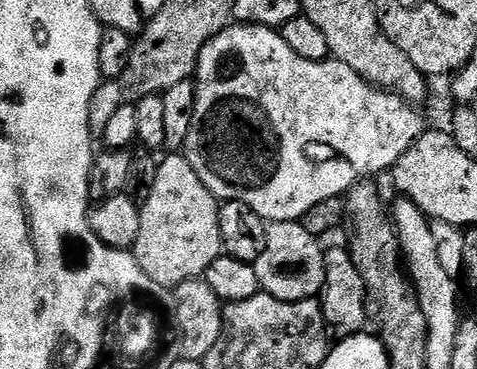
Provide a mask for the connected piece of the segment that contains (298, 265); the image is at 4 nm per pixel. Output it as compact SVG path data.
M302 222L270 224L265 237L265 253L261 253L253 265L260 288L266 294L290 303L316 298L325 281L325 247L319 243L322 242L310 235Z

